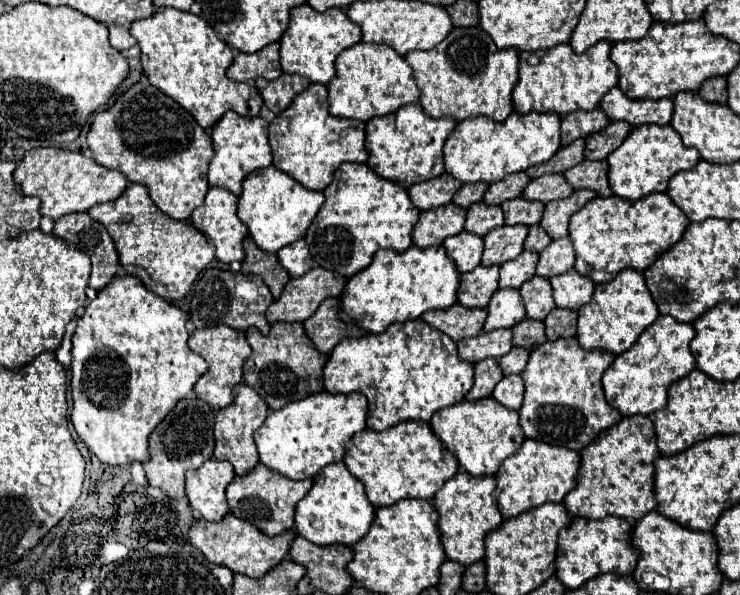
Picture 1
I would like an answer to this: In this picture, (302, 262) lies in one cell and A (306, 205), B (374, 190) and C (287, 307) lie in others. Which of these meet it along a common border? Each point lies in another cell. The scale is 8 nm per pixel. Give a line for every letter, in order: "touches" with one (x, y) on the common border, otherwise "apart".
A: touches (290, 244)
B: touches (309, 252)
C: touches (304, 273)

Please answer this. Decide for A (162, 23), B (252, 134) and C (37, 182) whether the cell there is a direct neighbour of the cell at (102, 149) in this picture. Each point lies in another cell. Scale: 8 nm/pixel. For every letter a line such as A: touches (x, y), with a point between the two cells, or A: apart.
A: touches (176, 102)
B: touches (211, 158)
C: touches (109, 168)

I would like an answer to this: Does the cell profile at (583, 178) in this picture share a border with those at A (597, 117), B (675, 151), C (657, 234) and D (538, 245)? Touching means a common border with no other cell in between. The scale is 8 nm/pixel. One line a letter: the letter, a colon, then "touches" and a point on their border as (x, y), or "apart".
A: apart
B: touches (607, 177)
C: touches (605, 196)
D: apart

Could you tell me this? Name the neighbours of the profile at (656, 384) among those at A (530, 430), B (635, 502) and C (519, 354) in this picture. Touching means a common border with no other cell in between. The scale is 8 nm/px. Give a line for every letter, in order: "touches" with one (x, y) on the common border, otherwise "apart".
A: touches (604, 391)
B: touches (636, 414)
C: apart

